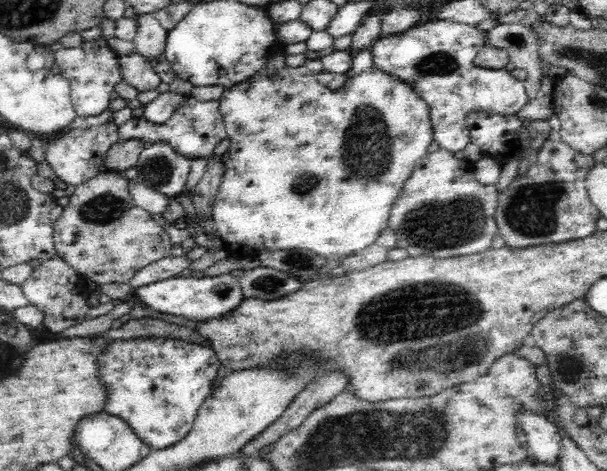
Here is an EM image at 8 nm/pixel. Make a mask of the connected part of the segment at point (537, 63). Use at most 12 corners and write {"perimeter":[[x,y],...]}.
{"perimeter":[[521,23],[485,31],[485,45],[505,49],[525,71],[530,100],[540,94],[544,63],[537,39]]}

